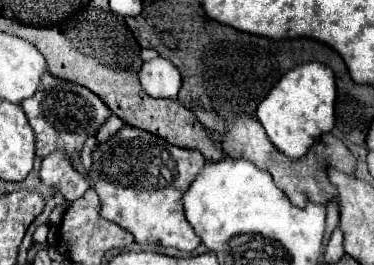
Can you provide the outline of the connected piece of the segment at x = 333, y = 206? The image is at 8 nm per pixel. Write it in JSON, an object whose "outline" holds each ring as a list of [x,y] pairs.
{"outline":[[[330,201],[326,206],[326,234],[324,235],[324,247],[328,243],[333,230],[339,224],[339,210],[338,204],[335,201]]]}

